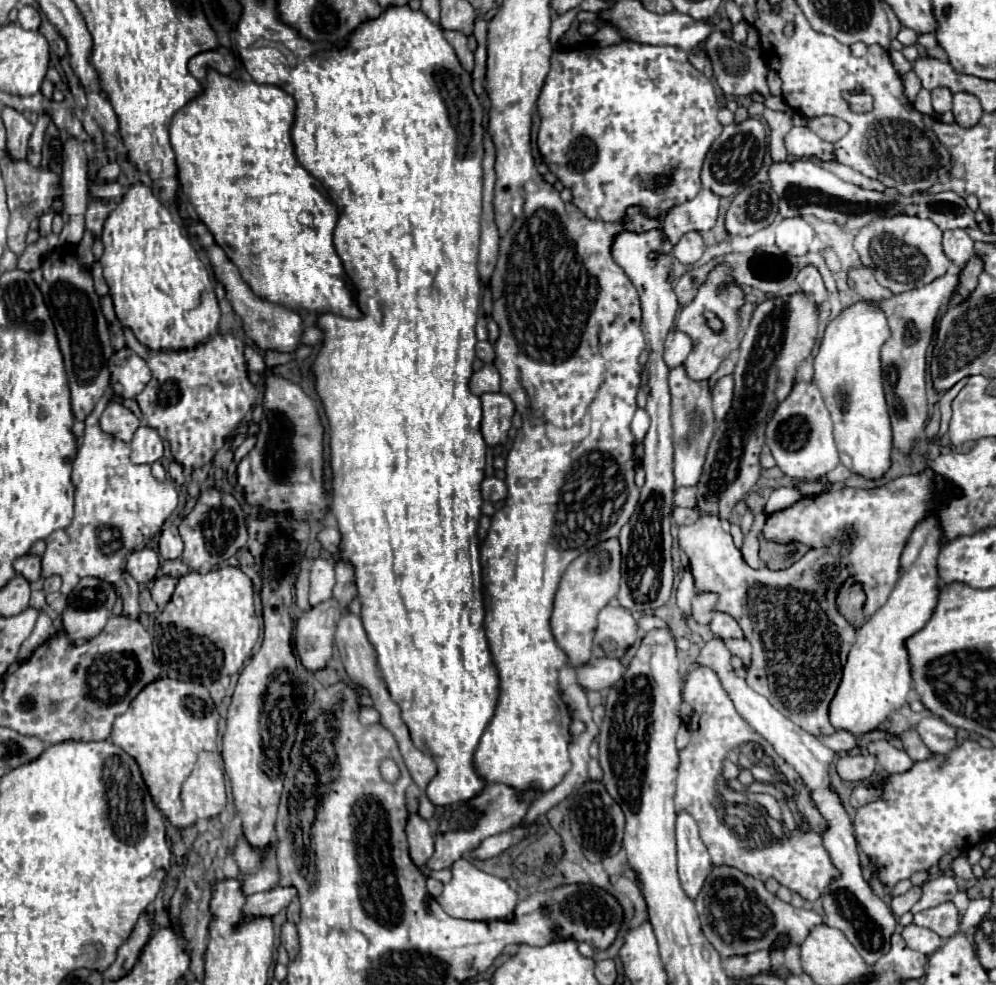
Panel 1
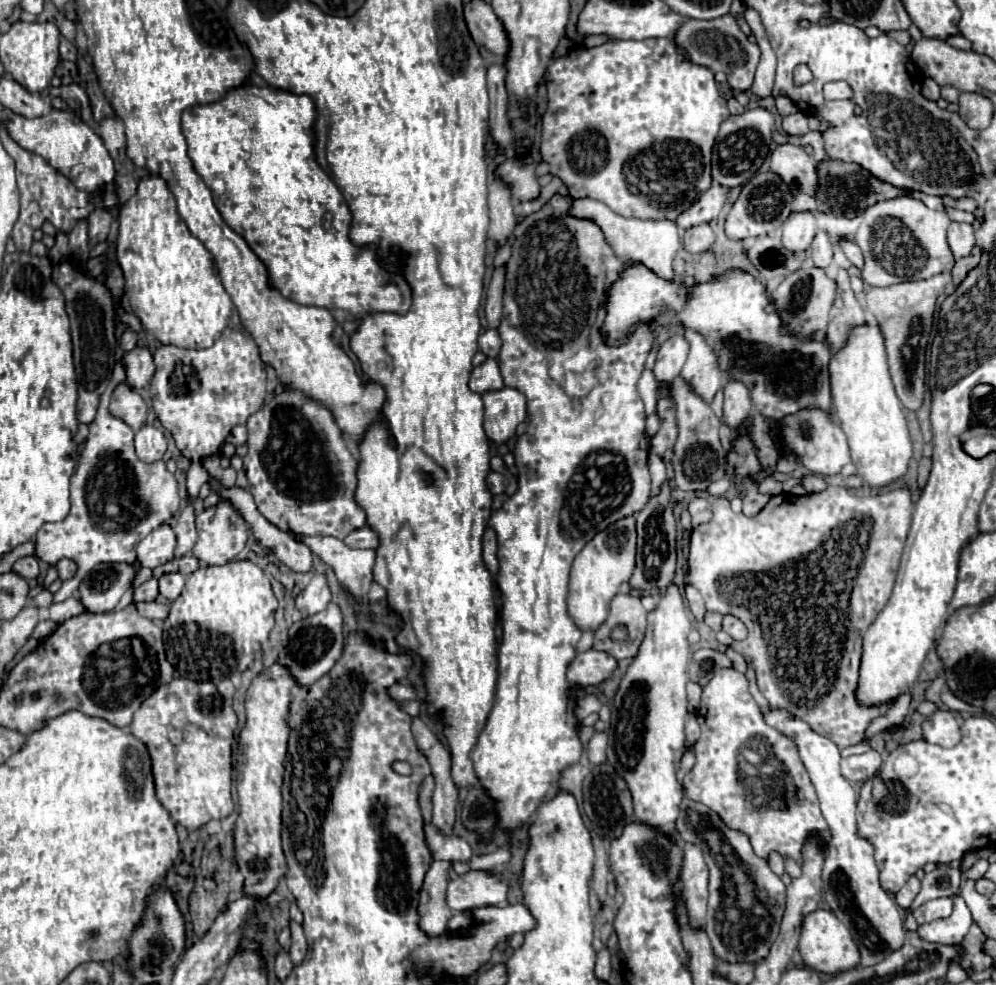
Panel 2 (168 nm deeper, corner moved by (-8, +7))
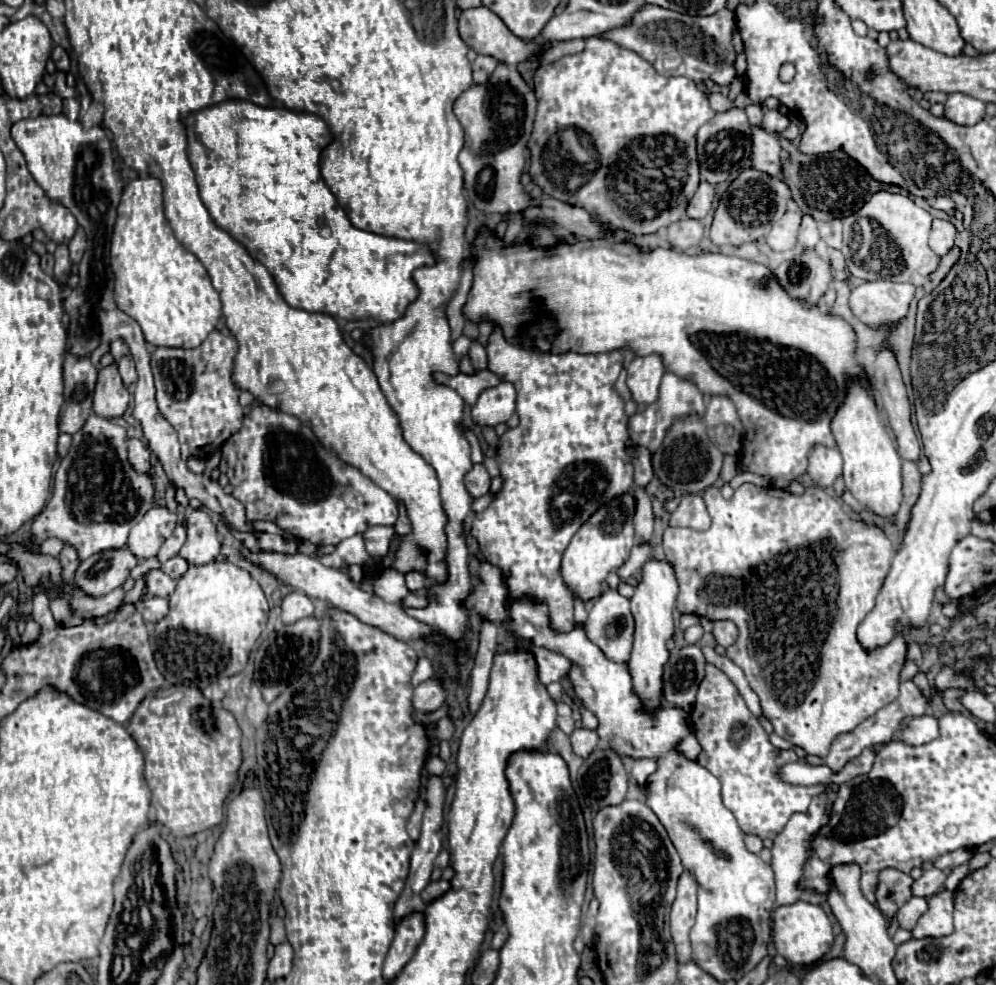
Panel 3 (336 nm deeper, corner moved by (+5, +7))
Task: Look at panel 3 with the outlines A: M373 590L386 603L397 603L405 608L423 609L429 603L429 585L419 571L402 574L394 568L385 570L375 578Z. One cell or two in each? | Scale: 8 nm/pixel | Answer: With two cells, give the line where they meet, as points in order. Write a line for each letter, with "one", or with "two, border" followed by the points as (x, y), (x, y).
A: two, border (405, 574), (405, 584), (411, 590), (428, 587)

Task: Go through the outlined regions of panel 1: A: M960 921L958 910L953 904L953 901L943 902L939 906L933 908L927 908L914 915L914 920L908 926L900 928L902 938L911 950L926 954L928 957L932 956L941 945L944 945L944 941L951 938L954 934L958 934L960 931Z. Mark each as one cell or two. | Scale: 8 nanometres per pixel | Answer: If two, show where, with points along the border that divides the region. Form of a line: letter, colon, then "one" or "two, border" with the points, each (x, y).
A: two, border (911, 923), (928, 927), (943, 941)

